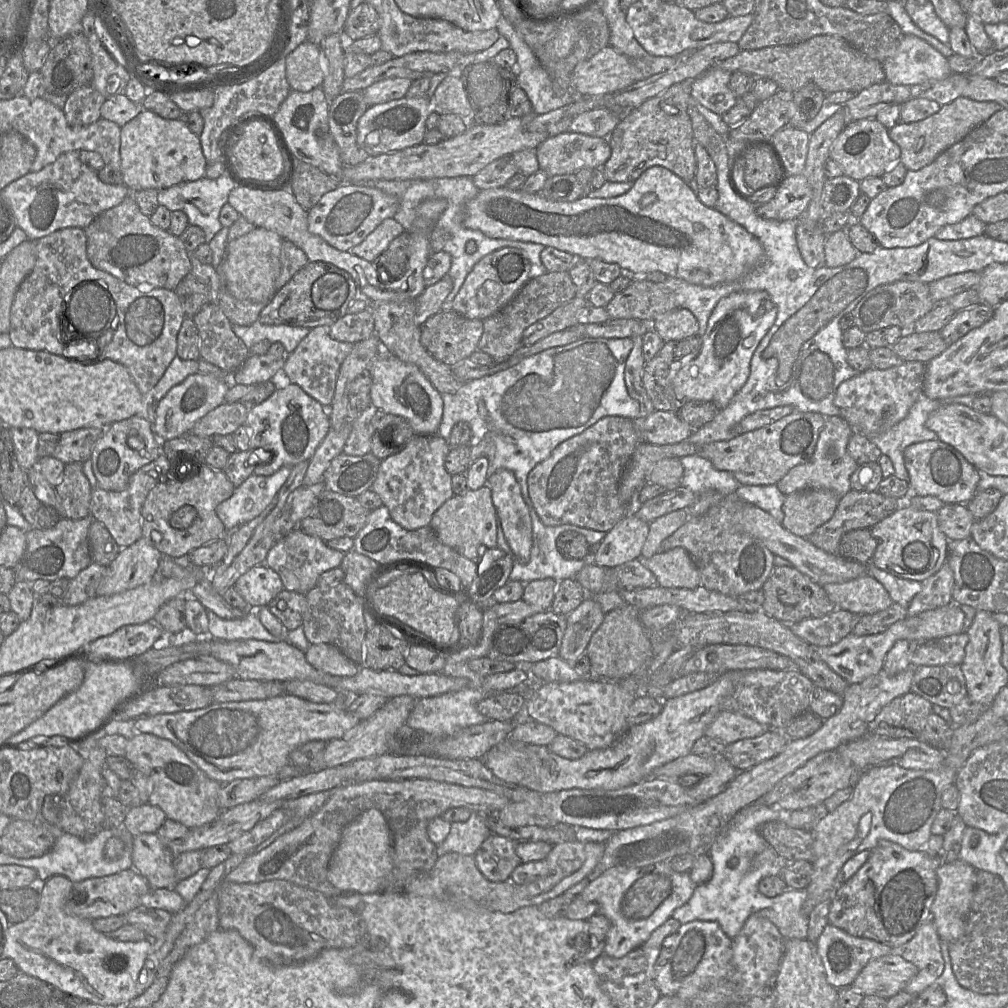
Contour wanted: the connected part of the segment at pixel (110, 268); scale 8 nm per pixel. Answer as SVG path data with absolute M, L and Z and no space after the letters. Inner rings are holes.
M132 193L119 205L99 215L84 231L87 257L91 264L138 289L164 288L175 291L181 280L191 272L189 252L179 237L153 225L149 217L140 211Z

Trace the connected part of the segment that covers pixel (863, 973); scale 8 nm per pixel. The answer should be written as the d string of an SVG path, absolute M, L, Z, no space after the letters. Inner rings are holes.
M899 953L870 960L857 975L851 987L863 995L889 999L902 992L918 972L917 967Z

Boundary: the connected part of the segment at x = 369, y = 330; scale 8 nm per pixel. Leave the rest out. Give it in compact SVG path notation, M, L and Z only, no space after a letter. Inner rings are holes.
M369 308L355 314L347 313L329 326L333 339L351 344L365 340L374 333L374 319Z

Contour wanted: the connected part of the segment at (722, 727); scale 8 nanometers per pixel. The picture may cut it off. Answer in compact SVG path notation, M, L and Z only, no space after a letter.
M722 709L705 730L706 736L717 739L726 745L746 738L754 738L766 733L768 726L739 712Z

